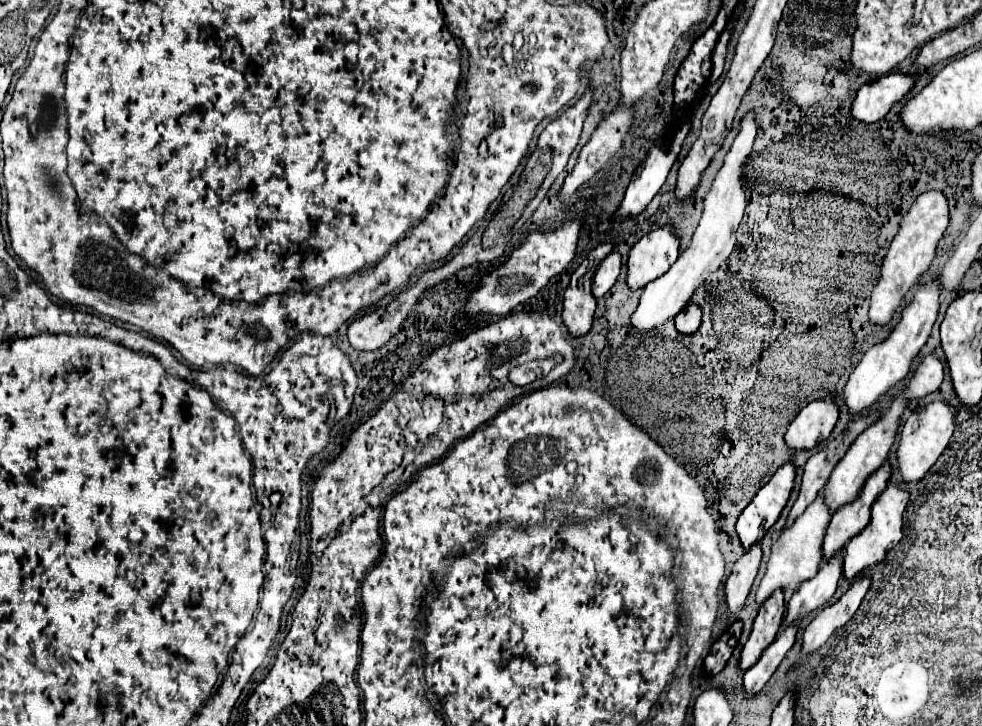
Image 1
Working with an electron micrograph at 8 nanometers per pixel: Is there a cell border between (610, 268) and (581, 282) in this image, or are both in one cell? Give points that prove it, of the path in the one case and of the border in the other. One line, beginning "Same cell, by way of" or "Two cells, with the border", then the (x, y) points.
Two cells, with the border (597, 299), (592, 292), (593, 277), (602, 260), (614, 250)

